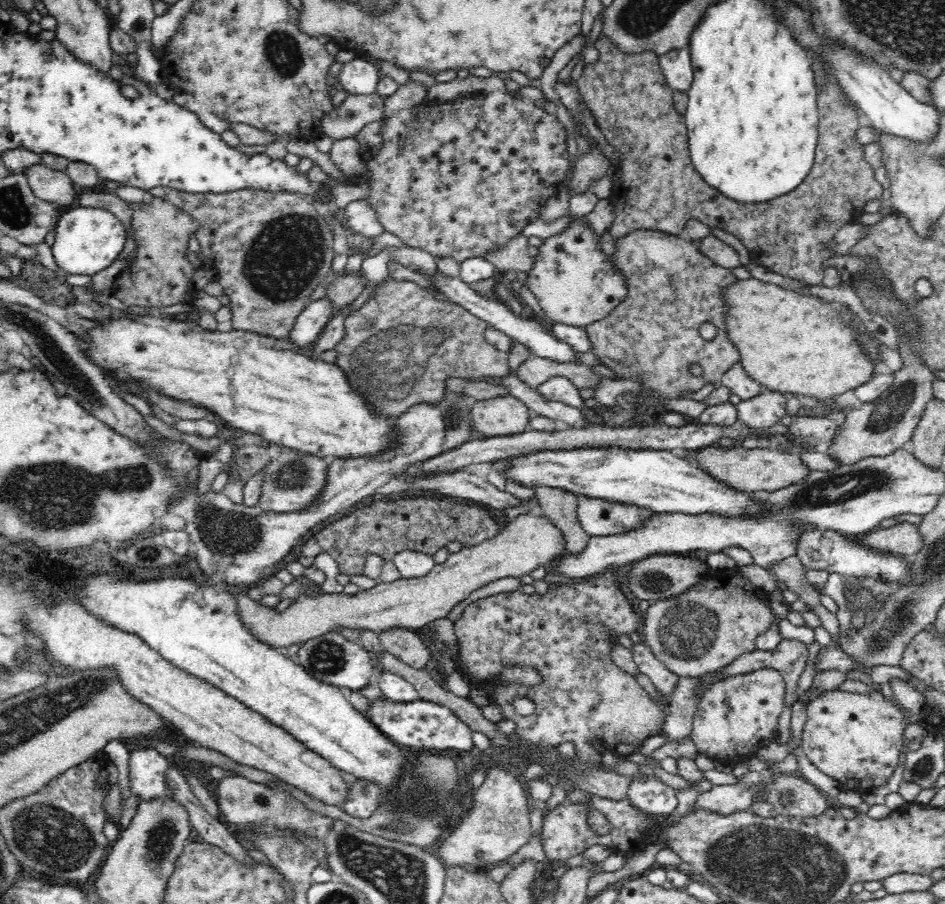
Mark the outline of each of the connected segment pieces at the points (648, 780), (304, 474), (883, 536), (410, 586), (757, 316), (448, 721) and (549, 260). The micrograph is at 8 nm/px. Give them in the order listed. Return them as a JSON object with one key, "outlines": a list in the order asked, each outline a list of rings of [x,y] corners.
{"outlines":[[[[653,775],[636,778],[628,786],[631,805],[651,818],[668,818],[678,806],[676,793],[674,788]]],[[[292,449],[291,453],[283,453],[277,459],[270,458],[264,468],[264,482],[257,506],[267,511],[279,513],[294,512],[315,503],[325,485],[325,476],[330,460]]],[[[910,522],[900,523],[889,528],[877,527],[858,536],[860,543],[872,547],[880,553],[894,553],[904,558],[912,558],[924,546],[924,539],[918,527]]],[[[527,513],[512,518],[496,536],[451,553],[443,564],[437,564],[422,578],[381,582],[370,590],[361,590],[356,596],[322,593],[318,598],[309,598],[301,595],[284,612],[261,606],[248,596],[246,589],[236,591],[235,598],[238,615],[246,629],[260,642],[285,651],[295,644],[304,645],[310,638],[338,633],[337,629],[374,633],[391,629],[420,629],[434,620],[447,617],[456,604],[486,584],[502,578],[520,578],[536,568],[544,569],[565,553],[561,530],[548,517]]],[[[752,277],[726,286],[721,305],[742,369],[764,389],[824,400],[867,384],[875,374],[874,361],[862,351],[854,327],[835,303]]],[[[388,698],[370,701],[370,708],[364,716],[370,720],[386,737],[396,744],[413,746],[418,749],[438,749],[468,752],[474,748],[472,730],[460,719],[454,711],[438,702],[418,699],[414,702],[394,702]]],[[[581,217],[573,220],[564,232],[546,238],[538,248],[540,253],[527,272],[526,284],[547,318],[555,323],[584,328],[606,318],[626,298],[626,277],[600,250],[601,240]]]]}

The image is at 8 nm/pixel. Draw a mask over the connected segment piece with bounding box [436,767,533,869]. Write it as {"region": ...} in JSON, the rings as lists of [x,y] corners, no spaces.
{"region":[[[496,767],[486,771],[482,785],[473,792],[473,807],[463,816],[456,830],[442,842],[436,857],[449,869],[464,864],[503,864],[533,834],[528,811],[528,792],[517,776]]]}

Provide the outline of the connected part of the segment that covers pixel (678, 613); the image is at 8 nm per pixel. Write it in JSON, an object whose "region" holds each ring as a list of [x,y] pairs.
{"region":[[[732,568],[696,592],[652,602],[644,616],[642,641],[666,669],[679,677],[695,678],[722,670],[738,656],[756,650],[757,636],[766,634],[772,624],[769,596]]]}

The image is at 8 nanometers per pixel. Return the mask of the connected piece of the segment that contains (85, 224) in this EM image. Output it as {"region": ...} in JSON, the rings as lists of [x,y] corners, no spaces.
{"region":[[[76,207],[59,217],[55,225],[52,253],[56,264],[66,274],[98,274],[118,258],[126,246],[127,230],[116,216],[104,209]]]}

